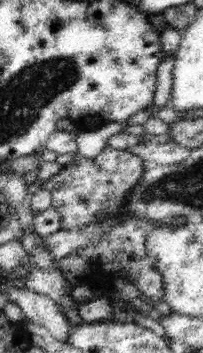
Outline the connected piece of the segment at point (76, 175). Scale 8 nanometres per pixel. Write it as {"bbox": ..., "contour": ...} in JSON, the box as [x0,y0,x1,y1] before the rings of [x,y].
{"bbox":[40,146,149,231],"contour":[[[106,146],[95,159],[86,159],[76,153],[72,162],[63,166],[55,177],[40,184],[42,189],[51,193],[51,207],[62,217],[60,229],[75,231],[87,227],[89,223],[119,215],[121,205],[125,205],[130,192],[139,184],[149,165],[130,151]]]}

